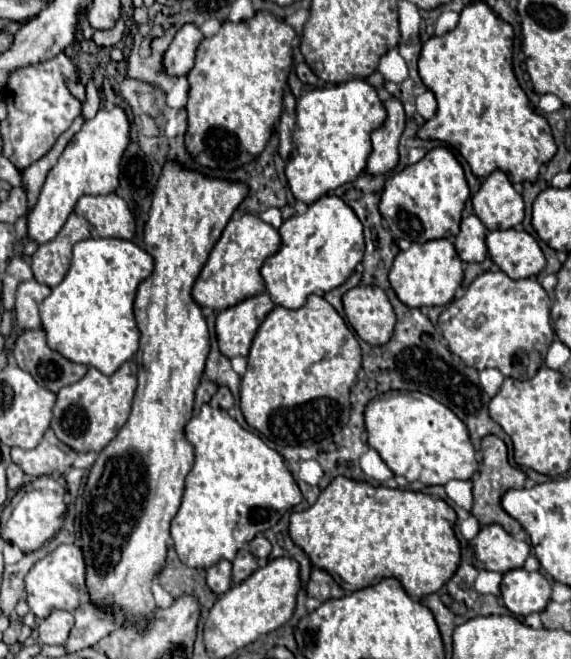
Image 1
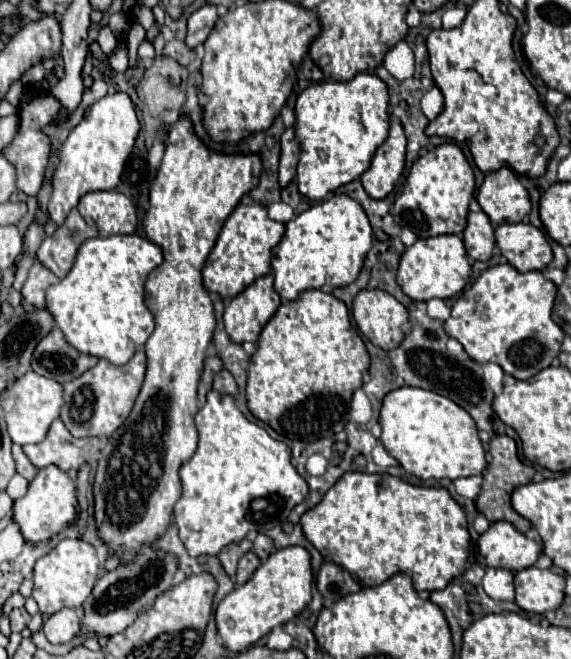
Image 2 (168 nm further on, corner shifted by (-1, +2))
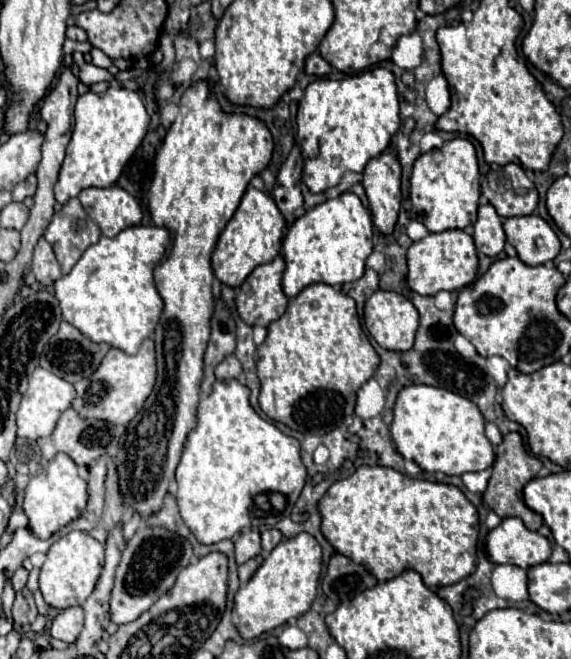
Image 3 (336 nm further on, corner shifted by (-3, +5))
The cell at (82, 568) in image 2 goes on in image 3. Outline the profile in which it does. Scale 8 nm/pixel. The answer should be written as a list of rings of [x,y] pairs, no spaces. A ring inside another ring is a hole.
[[[72,531],[60,537],[48,551],[48,559],[40,569],[40,591],[44,601],[56,609],[82,605],[92,593],[104,567],[104,545],[84,531]]]

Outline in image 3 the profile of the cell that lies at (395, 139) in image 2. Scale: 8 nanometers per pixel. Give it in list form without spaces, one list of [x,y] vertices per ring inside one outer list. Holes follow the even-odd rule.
[[[394,147],[372,159],[362,181],[372,211],[372,223],[380,233],[392,233],[400,211],[400,163]]]

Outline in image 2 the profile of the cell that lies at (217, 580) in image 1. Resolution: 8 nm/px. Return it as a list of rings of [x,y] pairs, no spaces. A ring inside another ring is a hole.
[[[242,540],[240,544],[228,544],[226,548],[220,550],[220,554],[218,554],[220,564],[222,564],[222,568],[226,570],[226,574],[228,574],[230,578],[234,578],[234,574],[236,574],[238,558],[240,558],[244,552],[248,552],[250,548],[252,548],[252,542],[250,542],[250,540]]]

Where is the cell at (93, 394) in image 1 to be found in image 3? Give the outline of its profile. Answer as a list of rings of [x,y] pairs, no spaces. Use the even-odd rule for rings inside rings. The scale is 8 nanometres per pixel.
[[[146,339],[136,355],[126,355],[122,353],[122,349],[112,347],[104,357],[102,365],[88,379],[74,383],[78,395],[72,407],[82,417],[104,419],[114,425],[126,425],[142,409],[146,397],[150,395],[150,389],[154,389],[154,381],[156,381],[156,351],[152,339]]]

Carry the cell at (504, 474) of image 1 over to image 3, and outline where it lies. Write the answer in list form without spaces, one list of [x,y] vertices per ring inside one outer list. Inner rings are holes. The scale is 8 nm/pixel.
[[[508,433],[504,435],[504,441],[496,447],[496,461],[492,465],[492,477],[490,477],[490,483],[488,483],[488,489],[484,491],[484,501],[490,505],[490,509],[500,515],[502,519],[504,517],[520,517],[524,521],[524,525],[530,529],[530,531],[538,531],[544,521],[538,513],[534,513],[526,503],[524,503],[524,497],[522,497],[522,489],[524,485],[534,479],[538,475],[538,471],[542,469],[542,461],[530,453],[524,451],[524,445],[522,445],[522,437],[520,433]]]

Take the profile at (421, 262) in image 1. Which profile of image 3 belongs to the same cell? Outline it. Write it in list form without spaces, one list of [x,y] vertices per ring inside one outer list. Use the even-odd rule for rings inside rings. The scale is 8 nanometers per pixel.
[[[462,229],[430,233],[408,249],[408,287],[420,295],[436,295],[438,291],[458,291],[470,285],[478,273],[478,255],[474,239]]]

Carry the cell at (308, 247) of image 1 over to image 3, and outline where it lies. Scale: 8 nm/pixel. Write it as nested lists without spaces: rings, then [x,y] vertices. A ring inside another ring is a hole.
[[[352,191],[328,199],[306,211],[288,229],[286,241],[282,245],[286,261],[286,271],[282,279],[284,293],[288,297],[294,297],[312,283],[344,285],[360,279],[366,269],[366,259],[372,253],[372,235],[374,225],[370,211]]]

